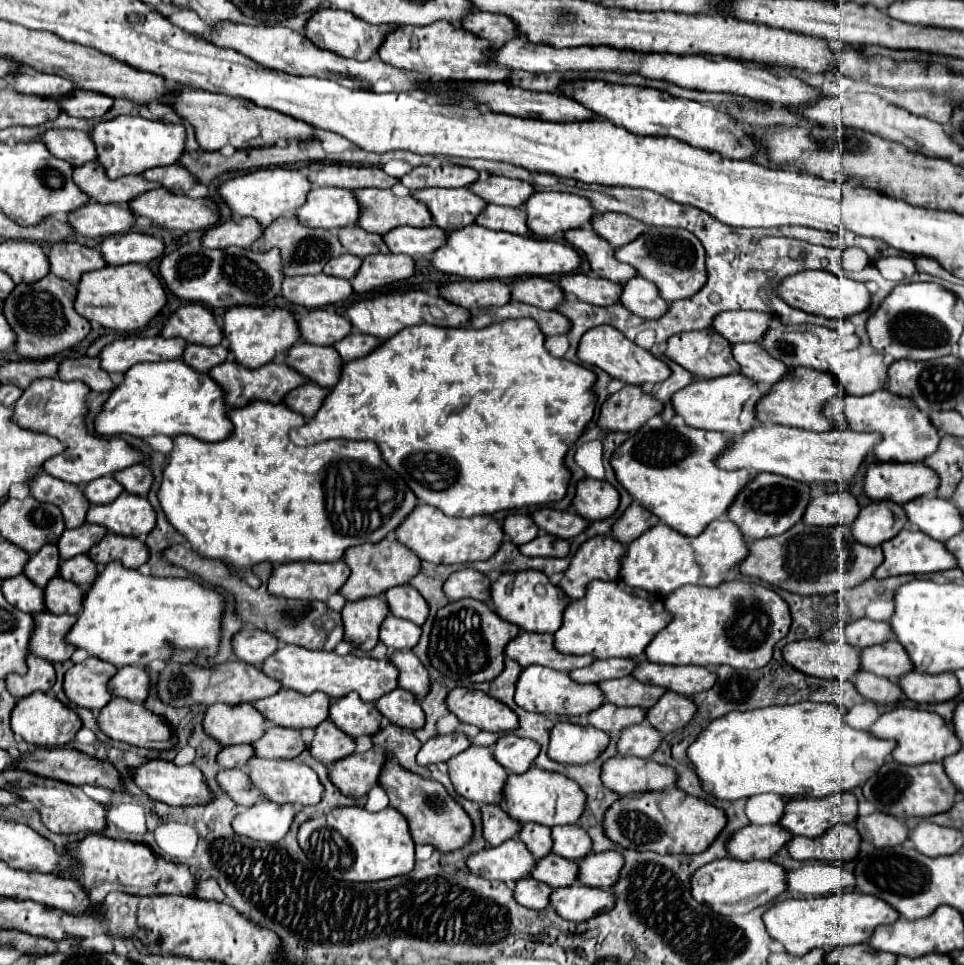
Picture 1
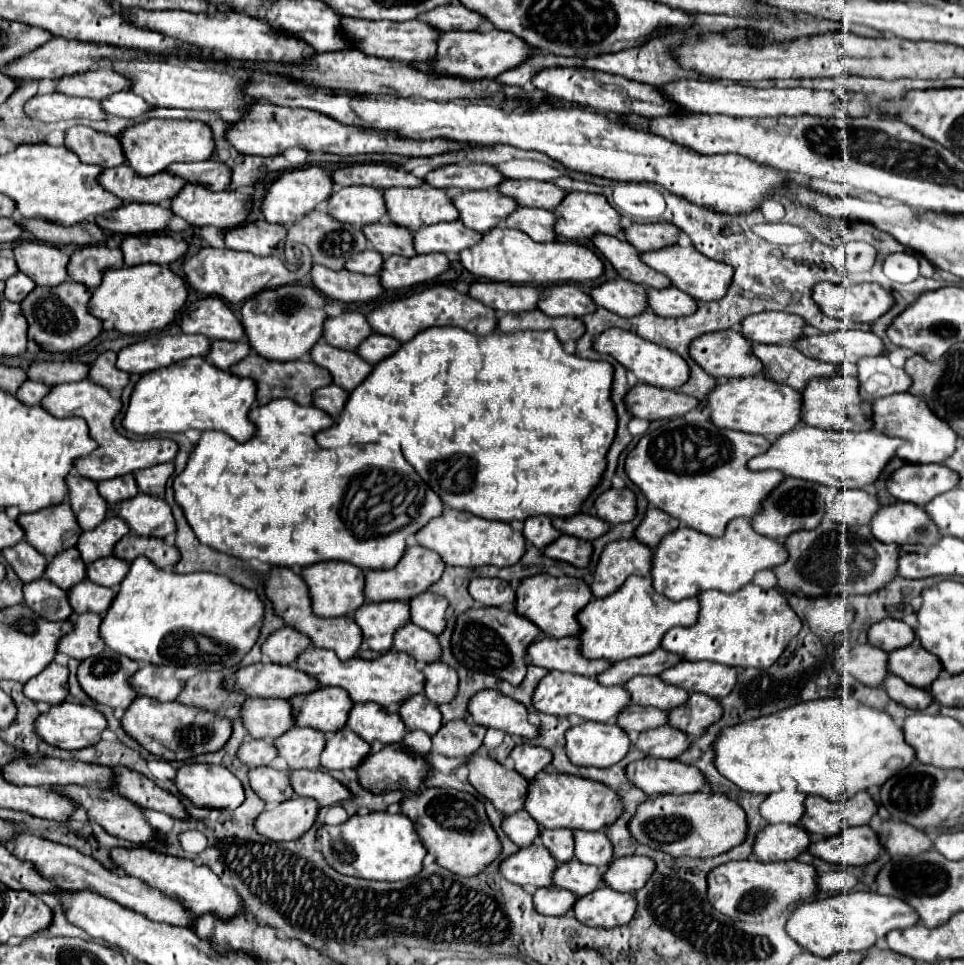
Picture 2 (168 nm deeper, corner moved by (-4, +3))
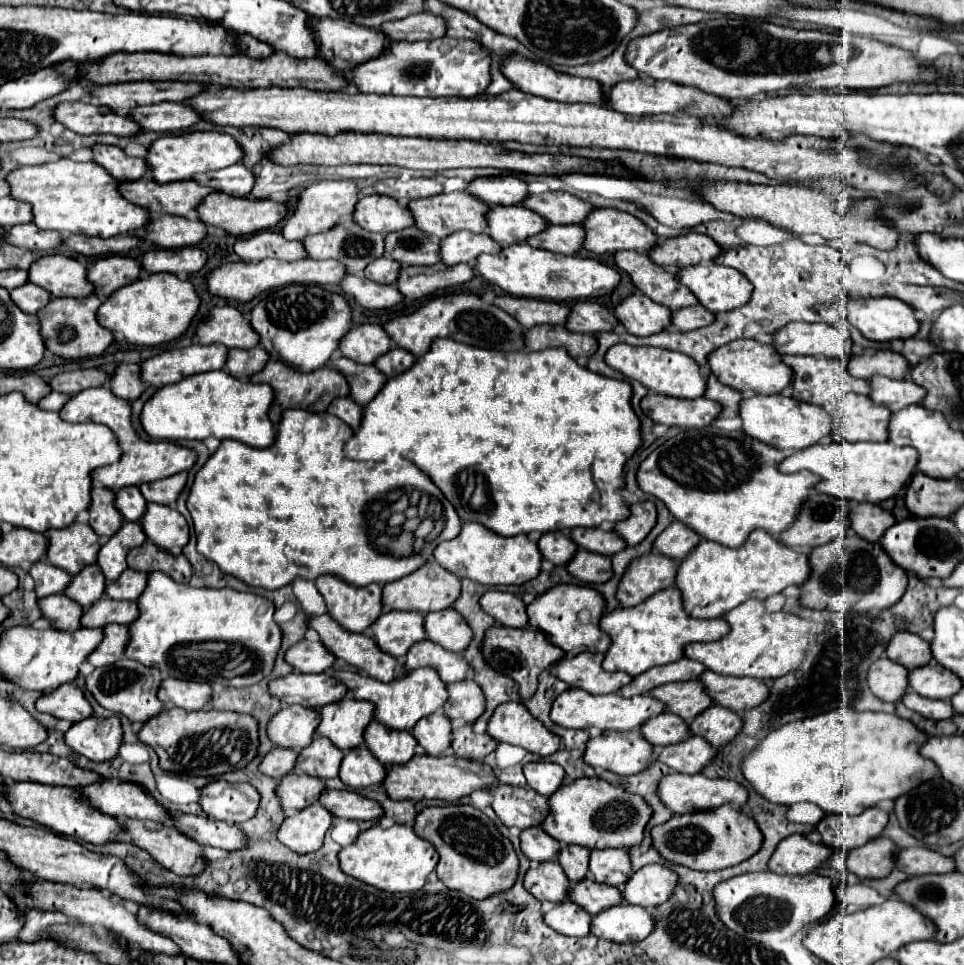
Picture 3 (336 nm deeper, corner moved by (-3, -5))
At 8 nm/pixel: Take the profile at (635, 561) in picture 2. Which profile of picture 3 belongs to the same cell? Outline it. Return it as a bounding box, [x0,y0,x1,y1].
[618,553,678,607]

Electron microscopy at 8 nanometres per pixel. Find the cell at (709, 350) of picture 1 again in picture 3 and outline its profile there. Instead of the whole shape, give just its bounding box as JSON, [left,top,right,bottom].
[708,339,794,395]

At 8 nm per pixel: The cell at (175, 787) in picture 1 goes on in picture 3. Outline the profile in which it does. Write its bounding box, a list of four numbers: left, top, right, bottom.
[200,781,260,825]

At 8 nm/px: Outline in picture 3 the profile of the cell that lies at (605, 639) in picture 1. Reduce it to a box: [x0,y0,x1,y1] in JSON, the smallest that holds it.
[602,587,730,677]

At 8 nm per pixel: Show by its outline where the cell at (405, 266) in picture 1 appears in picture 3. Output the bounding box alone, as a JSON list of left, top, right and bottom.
[398,263,474,299]

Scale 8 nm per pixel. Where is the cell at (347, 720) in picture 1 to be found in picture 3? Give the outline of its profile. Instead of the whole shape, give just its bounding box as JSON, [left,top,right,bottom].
[364,721,416,765]

